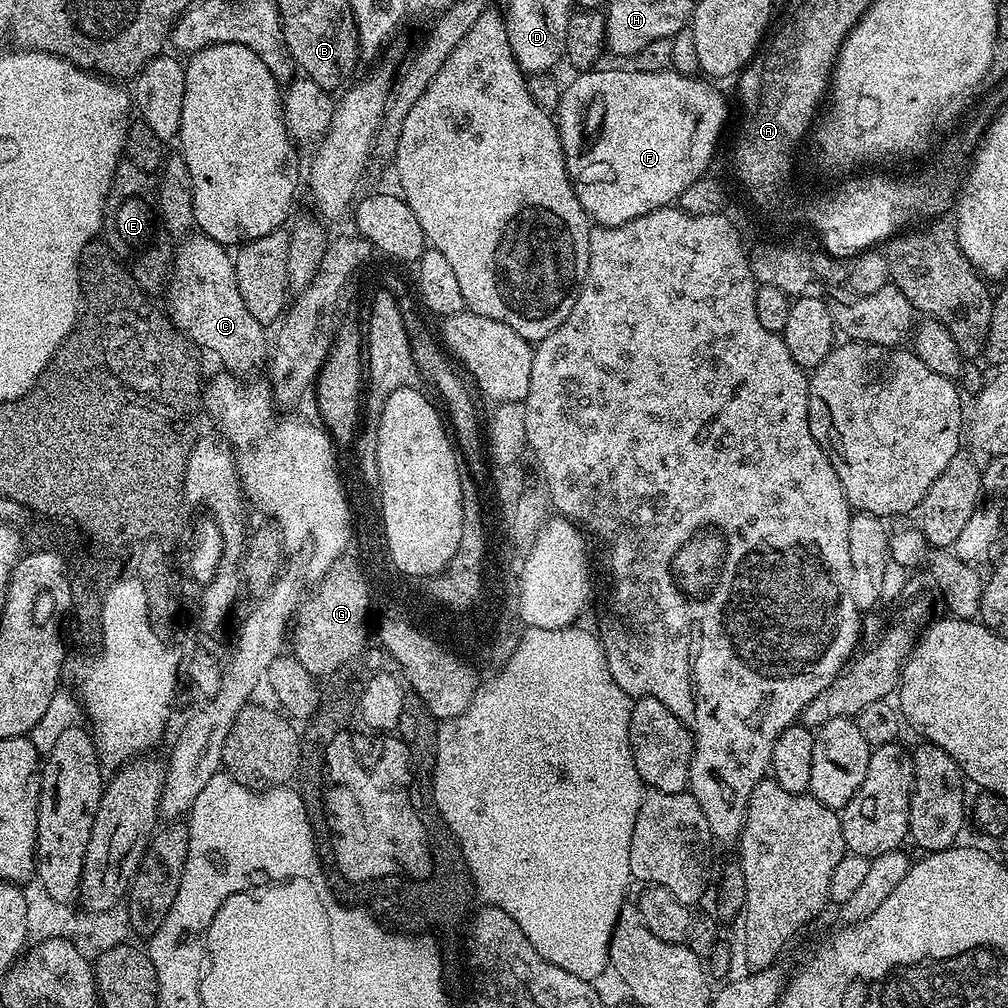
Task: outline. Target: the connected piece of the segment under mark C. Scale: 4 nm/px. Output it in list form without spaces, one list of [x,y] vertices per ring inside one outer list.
[[[200,239],[185,244],[166,297],[166,315],[175,328],[197,348],[205,353],[213,352],[224,363],[221,365],[225,371],[252,378],[260,367],[265,367],[270,356],[270,340],[264,337],[265,325],[252,317],[250,310],[246,310],[246,302],[242,302],[242,294],[238,294],[234,256],[225,245]]]

